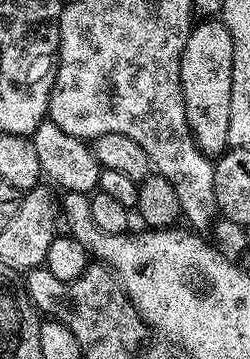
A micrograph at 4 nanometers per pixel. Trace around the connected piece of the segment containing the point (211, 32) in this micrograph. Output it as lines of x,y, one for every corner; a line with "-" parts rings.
201,18
193,25
187,38
187,46
183,46
179,78
183,90
183,102
187,110
187,122
199,150
207,157
216,158
229,148
227,129
231,110
231,30
220,18

